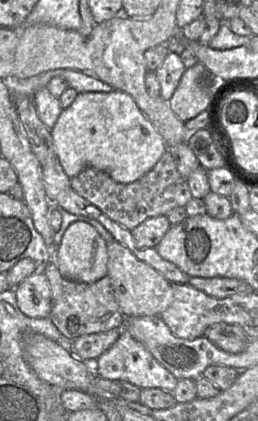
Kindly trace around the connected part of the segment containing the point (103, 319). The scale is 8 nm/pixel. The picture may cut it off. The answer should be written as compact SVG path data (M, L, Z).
M54 260L39 271L47 277L50 285L50 319L68 342L83 335L124 327L126 317L121 312L108 275L90 284L70 281L62 277Z

